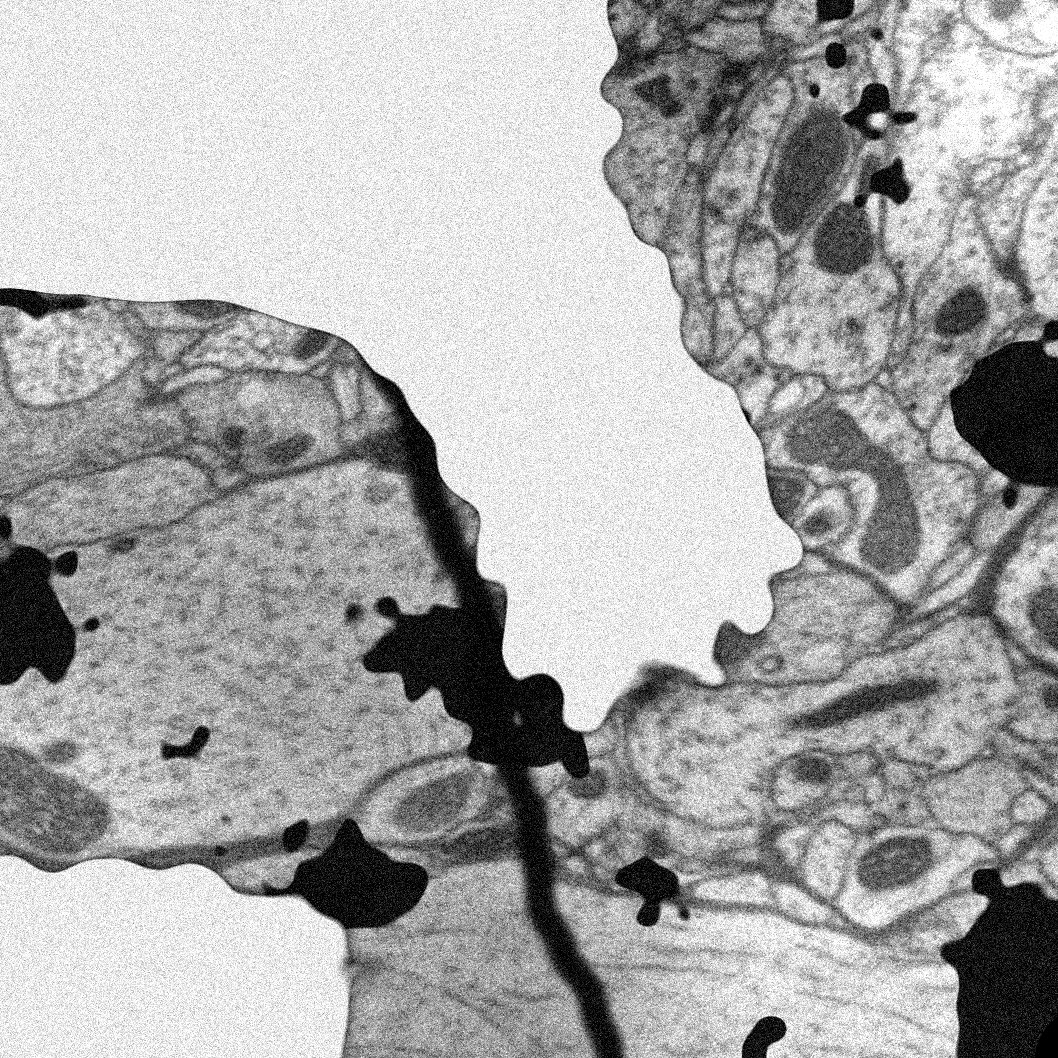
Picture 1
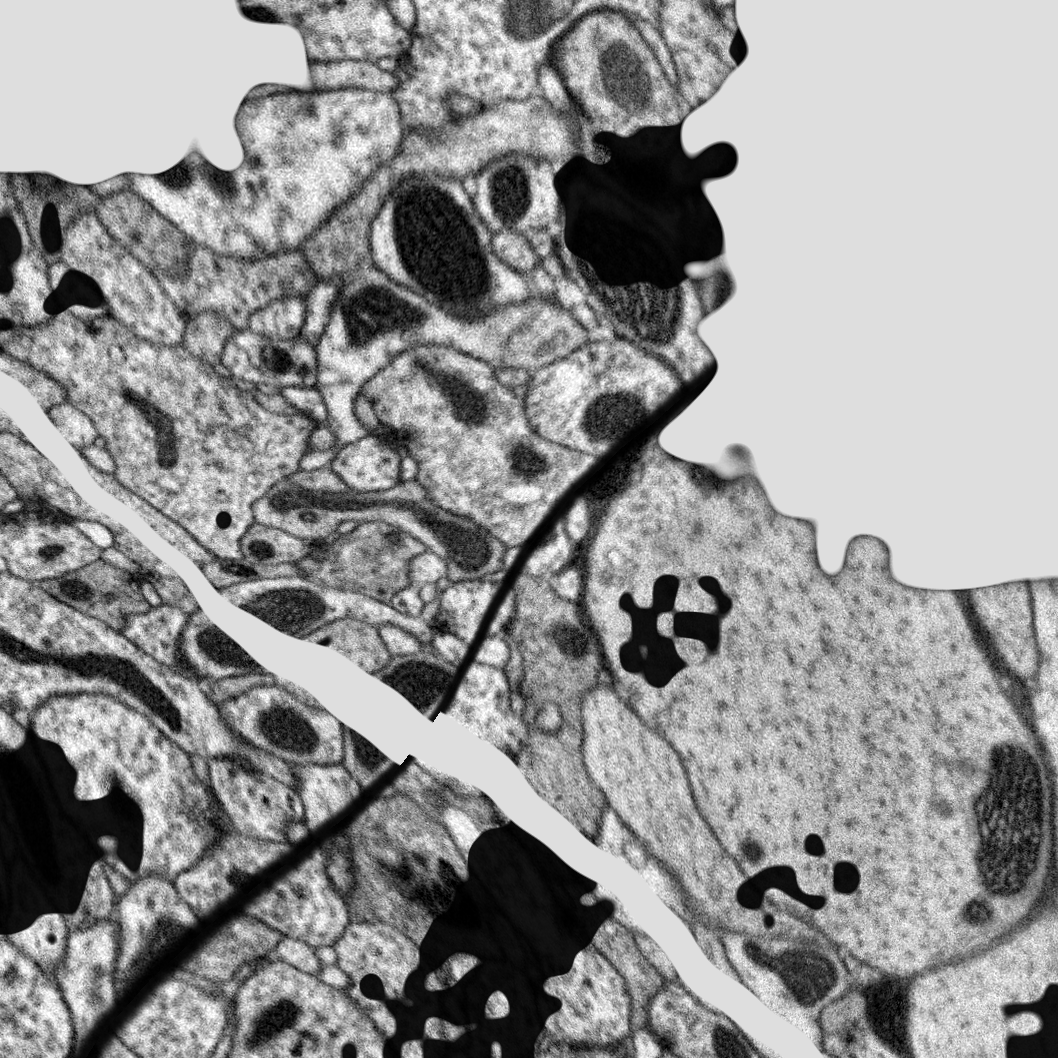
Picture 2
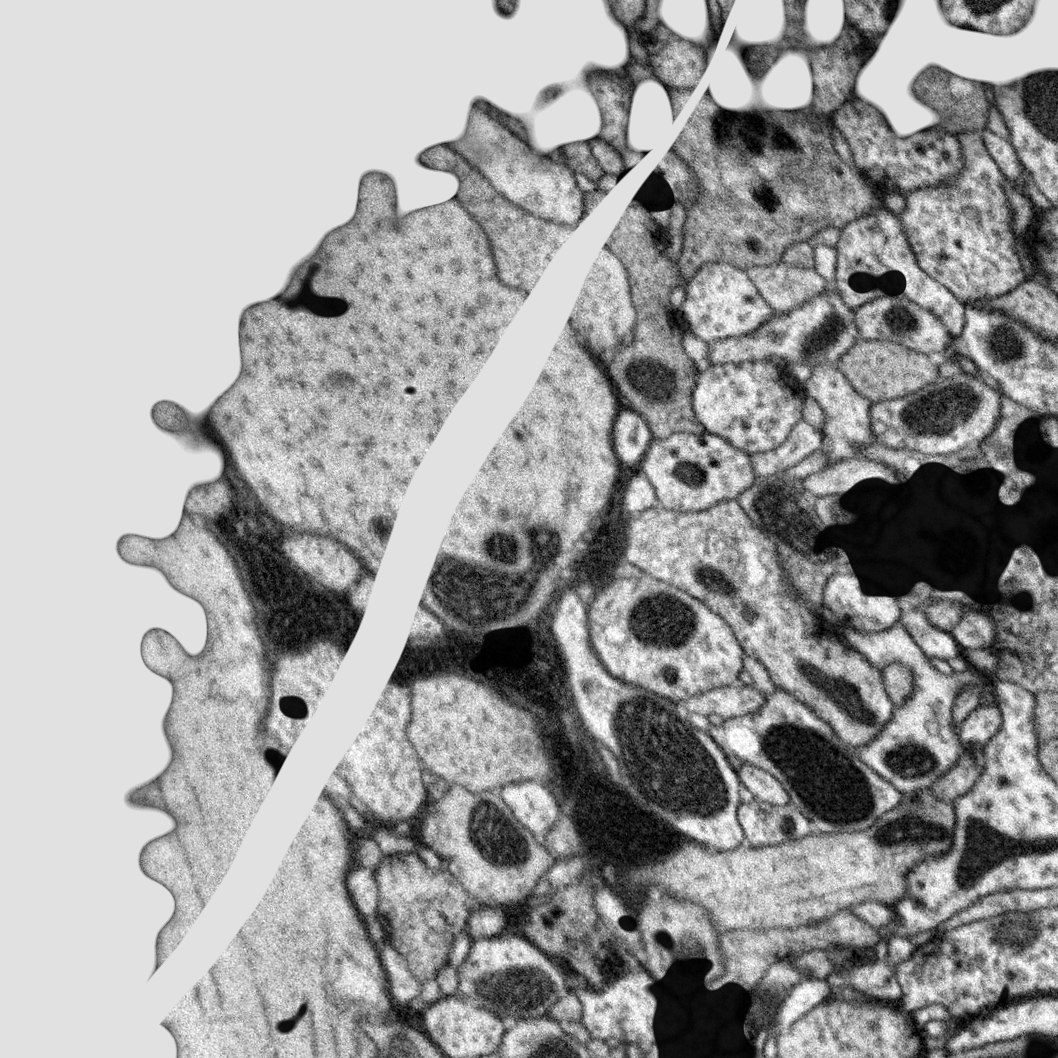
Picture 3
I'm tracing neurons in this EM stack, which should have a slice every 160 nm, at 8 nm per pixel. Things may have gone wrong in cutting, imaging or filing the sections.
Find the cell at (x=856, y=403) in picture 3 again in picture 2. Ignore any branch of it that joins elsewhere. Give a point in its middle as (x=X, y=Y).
(x=400, y=642)

